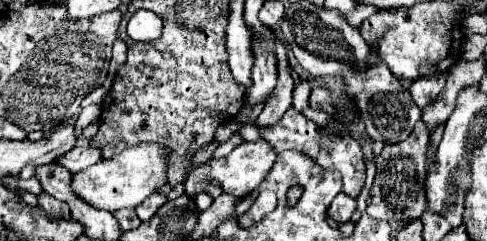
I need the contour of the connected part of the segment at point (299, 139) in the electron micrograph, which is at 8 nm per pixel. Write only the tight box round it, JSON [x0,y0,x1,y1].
[258,107,366,197]

